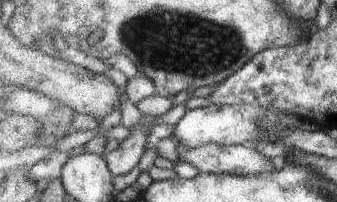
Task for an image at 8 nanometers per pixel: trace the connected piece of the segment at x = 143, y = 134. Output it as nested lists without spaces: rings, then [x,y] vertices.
[[[142,115],[140,122],[129,131],[129,137],[116,150],[104,156],[113,176],[124,176],[139,166],[146,154],[148,134],[151,134],[156,120],[158,115]]]

